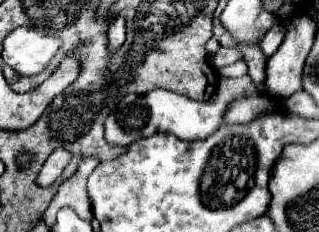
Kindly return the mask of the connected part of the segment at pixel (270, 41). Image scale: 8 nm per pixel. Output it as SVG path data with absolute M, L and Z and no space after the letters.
M272 26L272 28L266 32L266 36L262 38L262 42L260 42L262 52L264 52L266 56L272 56L272 54L278 50L278 46L282 44L282 38L284 38L284 28L282 28L282 26Z

